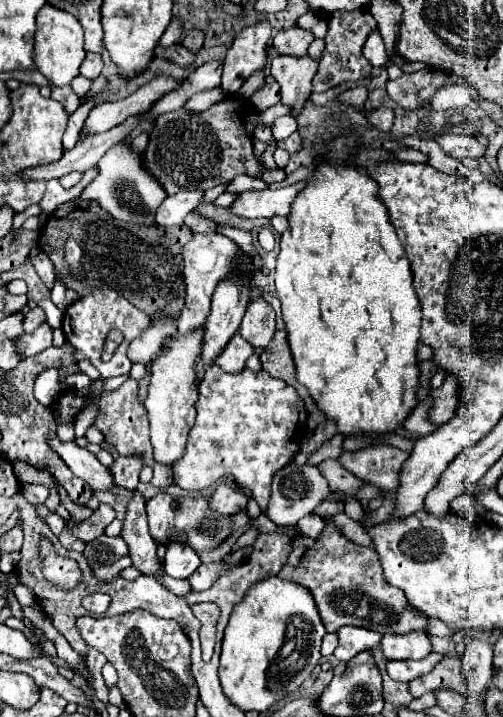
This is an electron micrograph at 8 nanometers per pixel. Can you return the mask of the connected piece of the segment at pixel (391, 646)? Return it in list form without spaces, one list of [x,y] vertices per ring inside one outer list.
[[[407,633],[407,635],[383,635],[381,647],[387,661],[399,659],[421,659],[431,653],[431,641],[427,633]]]

